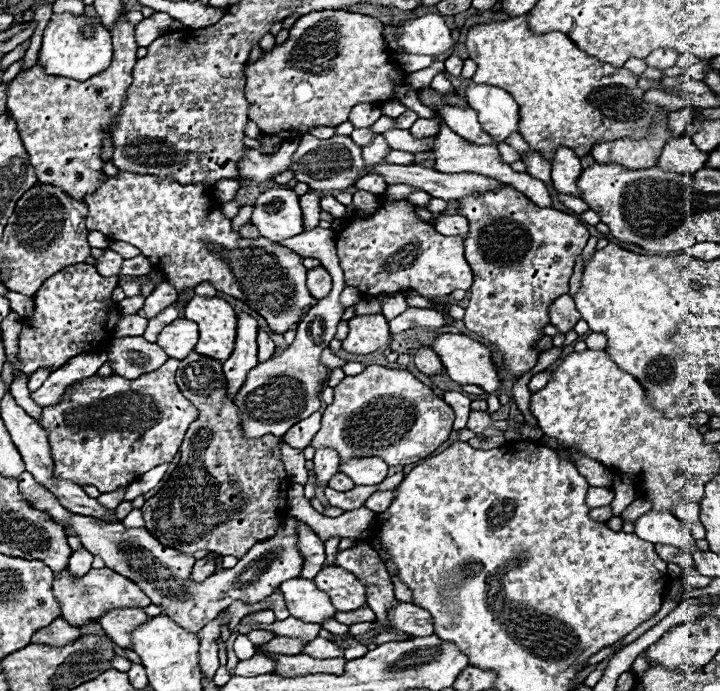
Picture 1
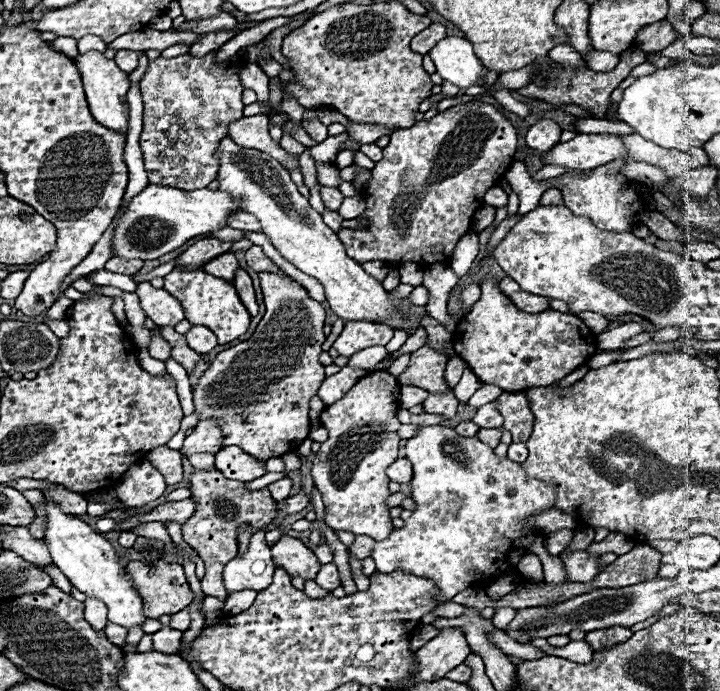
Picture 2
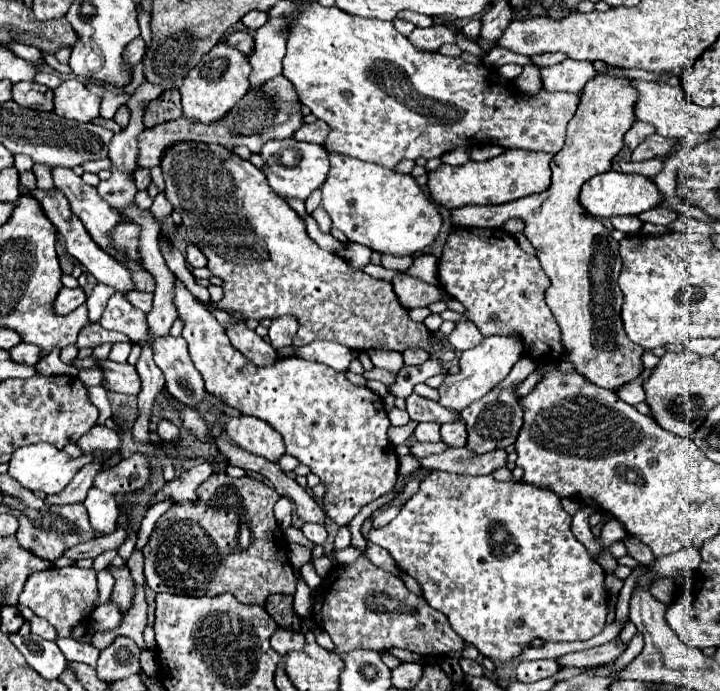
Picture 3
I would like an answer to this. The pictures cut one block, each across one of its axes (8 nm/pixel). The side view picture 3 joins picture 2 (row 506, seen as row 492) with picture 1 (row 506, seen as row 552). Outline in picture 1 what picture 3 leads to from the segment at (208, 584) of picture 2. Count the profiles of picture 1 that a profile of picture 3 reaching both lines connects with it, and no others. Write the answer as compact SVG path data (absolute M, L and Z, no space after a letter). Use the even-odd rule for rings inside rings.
M190 352L176 370L176 384L180 392L194 402L200 410L200 416L186 432L186 438L180 446L180 462L160 488L156 496L146 500L142 506L142 514L146 520L146 528L166 546L172 546L184 554L192 554L196 550L218 552L220 556L236 556L238 560L246 556L246 552L262 540L268 540L276 534L278 526L286 520L286 492L290 488L288 474L282 464L282 454L278 442L282 438L274 434L266 434L262 438L254 438L246 442L242 432L240 410L226 398L224 390L224 374L222 364L214 362L214 358L202 358L196 352Z

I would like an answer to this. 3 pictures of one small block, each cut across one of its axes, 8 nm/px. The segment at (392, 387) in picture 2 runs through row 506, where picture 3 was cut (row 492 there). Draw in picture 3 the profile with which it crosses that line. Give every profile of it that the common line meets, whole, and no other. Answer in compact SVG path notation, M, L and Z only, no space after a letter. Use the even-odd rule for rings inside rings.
M176 282L176 308L178 316L184 320L182 338L188 342L192 362L202 374L206 390L222 404L240 410L244 416L260 418L282 434L288 454L298 458L300 464L306 464L326 486L324 510L338 526L346 526L362 510L362 506L392 492L398 472L398 458L394 446L388 448L386 430L390 420L384 412L384 402L376 392L368 390L366 386L352 384L344 372L336 372L326 364L308 362L298 356L278 358L268 366L252 366L250 360L242 356L224 336L222 324L184 288L182 282Z

